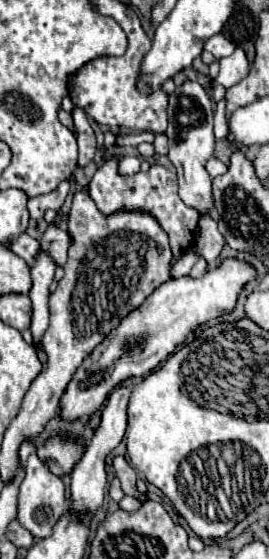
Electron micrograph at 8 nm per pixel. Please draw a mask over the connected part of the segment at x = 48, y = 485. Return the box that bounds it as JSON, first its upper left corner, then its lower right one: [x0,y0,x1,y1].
[17,453,69,539]

